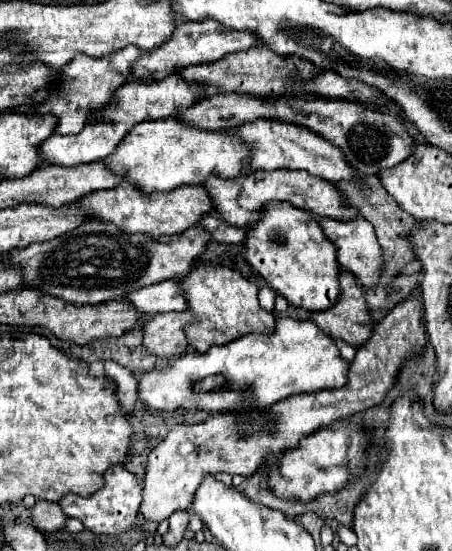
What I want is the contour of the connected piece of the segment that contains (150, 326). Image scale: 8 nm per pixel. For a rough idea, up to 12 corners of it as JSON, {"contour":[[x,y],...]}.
{"contour":[[189,311],[161,313],[143,325],[143,349],[155,357],[187,351]]}

